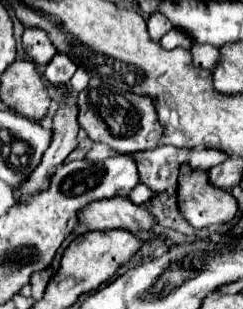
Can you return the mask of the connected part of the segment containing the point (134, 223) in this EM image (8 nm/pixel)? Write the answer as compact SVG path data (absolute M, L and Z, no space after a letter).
M107 198L89 204L79 212L79 228L77 232L89 232L97 228L121 228L137 236L141 244L155 242L159 238L167 240L167 236L155 232L157 220L143 206L133 204L129 198Z

